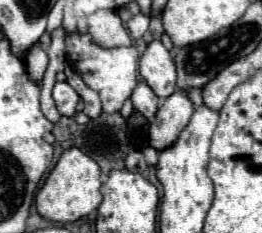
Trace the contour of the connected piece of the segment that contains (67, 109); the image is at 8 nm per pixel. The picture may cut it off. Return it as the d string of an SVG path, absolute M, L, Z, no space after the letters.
M57 82L53 88L53 98L57 104L57 110L63 116L73 116L75 114L75 106L79 102L79 94L67 84L67 82Z

